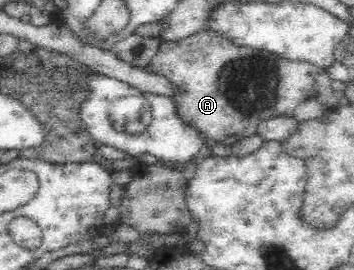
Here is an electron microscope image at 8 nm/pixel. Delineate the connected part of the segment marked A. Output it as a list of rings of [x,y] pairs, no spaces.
[[[208,28],[181,41],[162,42],[157,55],[144,68],[185,88],[185,94],[171,97],[178,104],[179,116],[190,121],[204,137],[227,146],[255,135],[257,124],[264,119],[291,116],[299,103],[314,97],[315,81],[320,72],[310,61],[293,61],[265,49],[237,45],[225,32]]]

